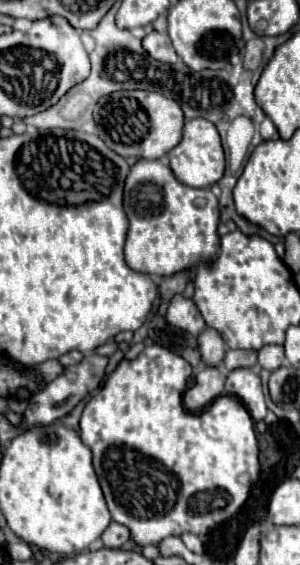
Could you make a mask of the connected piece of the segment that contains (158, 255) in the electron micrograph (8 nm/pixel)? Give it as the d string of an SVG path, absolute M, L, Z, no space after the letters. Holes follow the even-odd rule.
M137 160L131 166L123 188L123 208L129 218L125 262L131 270L155 274L155 276L171 276L191 268L191 264L213 260L219 250L219 234L217 234L219 202L215 194L211 190L199 190L181 184L165 160ZM197 198L203 198L205 206L197 206L195 204Z

